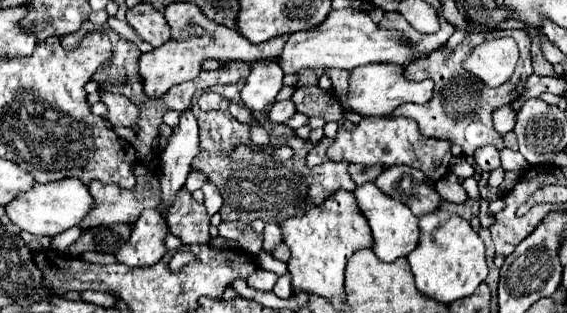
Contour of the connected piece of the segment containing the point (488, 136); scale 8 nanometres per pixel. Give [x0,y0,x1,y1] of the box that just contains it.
[391,29,533,157]

